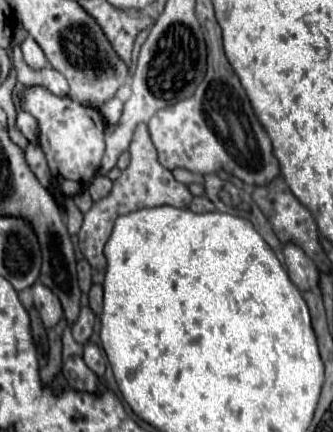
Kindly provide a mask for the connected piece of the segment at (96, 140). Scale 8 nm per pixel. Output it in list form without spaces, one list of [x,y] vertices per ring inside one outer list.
[[[38,86],[22,92],[22,108],[38,120],[38,128],[40,128],[38,142],[46,154],[50,172],[54,180],[60,184],[62,192],[66,196],[76,196],[78,192],[88,188],[98,172],[104,154],[106,124],[102,122],[96,108],[82,106],[80,102],[74,102],[68,96],[58,98]]]

